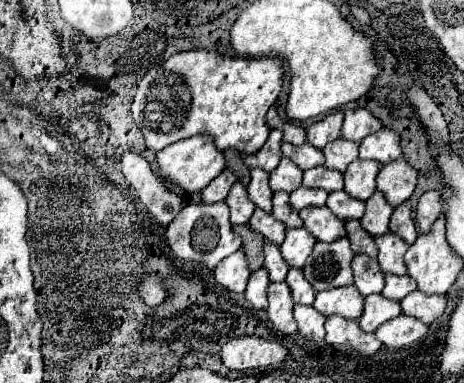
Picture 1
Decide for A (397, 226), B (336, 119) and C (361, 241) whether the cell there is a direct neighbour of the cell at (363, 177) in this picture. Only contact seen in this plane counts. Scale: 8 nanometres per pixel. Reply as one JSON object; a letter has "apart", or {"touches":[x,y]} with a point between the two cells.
{"A":"apart","B":"apart","C":"apart"}

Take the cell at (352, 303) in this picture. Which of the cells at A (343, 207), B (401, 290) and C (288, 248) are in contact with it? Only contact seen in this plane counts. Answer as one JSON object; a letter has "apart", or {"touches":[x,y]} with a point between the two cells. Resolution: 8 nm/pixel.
{"A":"apart","B":"apart","C":"apart"}

